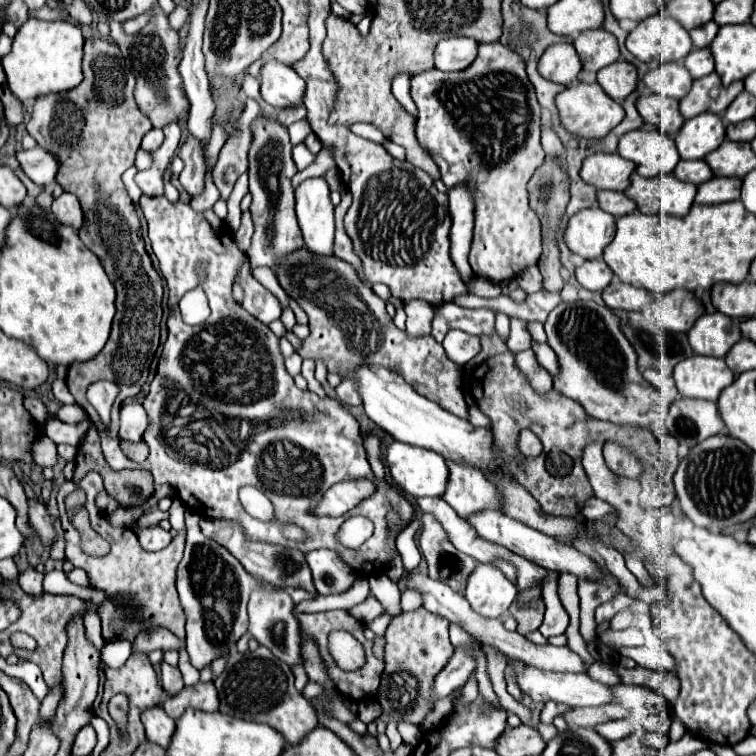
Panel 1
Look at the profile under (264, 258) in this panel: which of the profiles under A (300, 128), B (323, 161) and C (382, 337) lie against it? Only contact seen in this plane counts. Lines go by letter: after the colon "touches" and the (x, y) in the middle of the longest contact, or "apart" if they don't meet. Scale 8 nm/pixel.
A: touches (289, 137)
B: touches (291, 180)
C: touches (287, 255)

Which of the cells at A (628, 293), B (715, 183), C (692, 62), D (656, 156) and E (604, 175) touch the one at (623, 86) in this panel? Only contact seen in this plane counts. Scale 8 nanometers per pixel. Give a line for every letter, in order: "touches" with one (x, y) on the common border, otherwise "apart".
A: apart
B: apart
C: apart
D: apart
E: apart

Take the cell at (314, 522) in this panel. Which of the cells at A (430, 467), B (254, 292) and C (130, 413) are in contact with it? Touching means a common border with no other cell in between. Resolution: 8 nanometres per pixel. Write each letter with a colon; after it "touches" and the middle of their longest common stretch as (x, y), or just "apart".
A: touches (399, 489)
B: touches (253, 315)
C: touches (148, 419)

